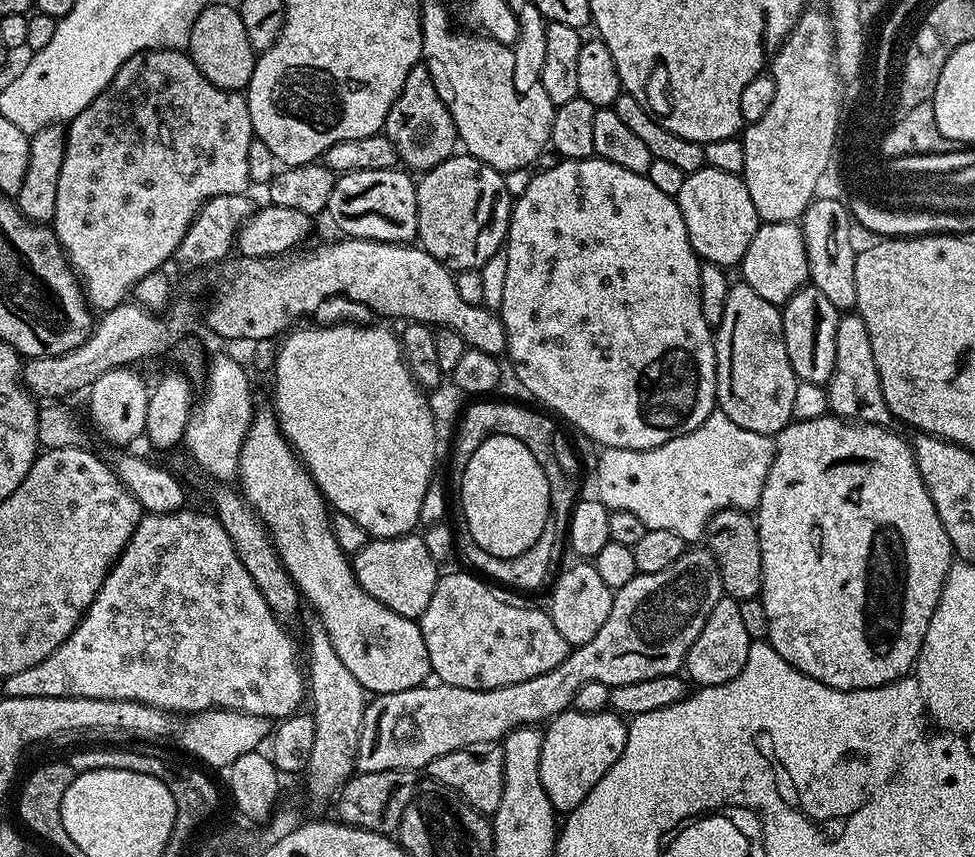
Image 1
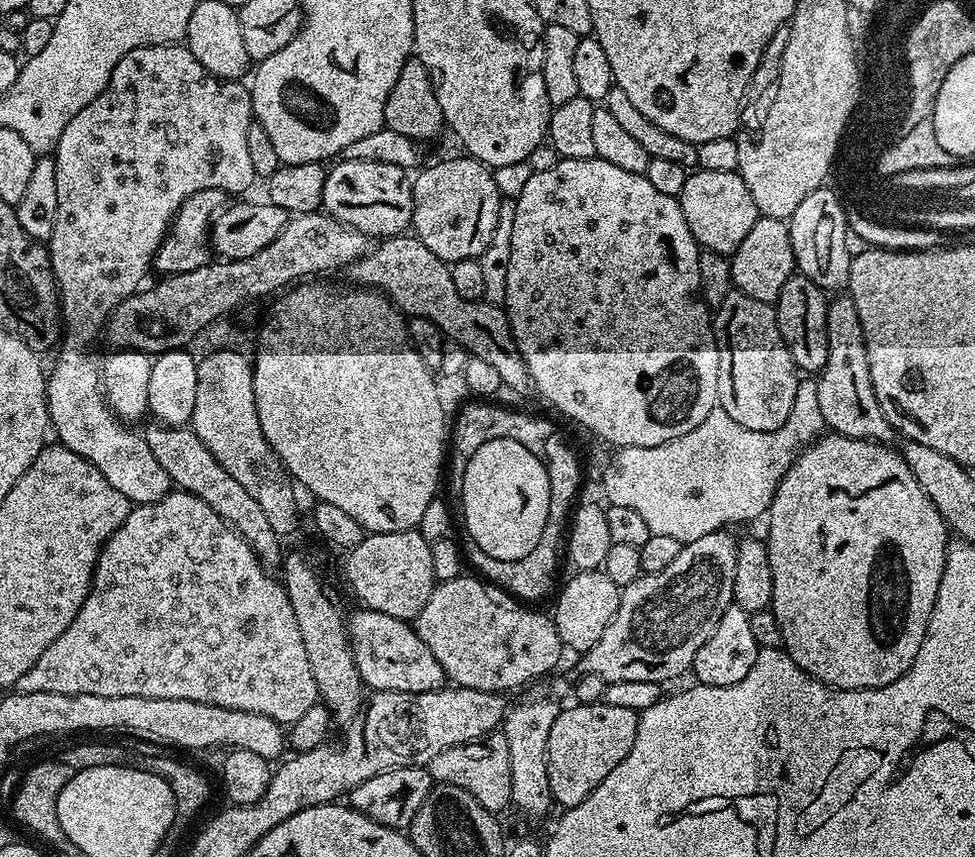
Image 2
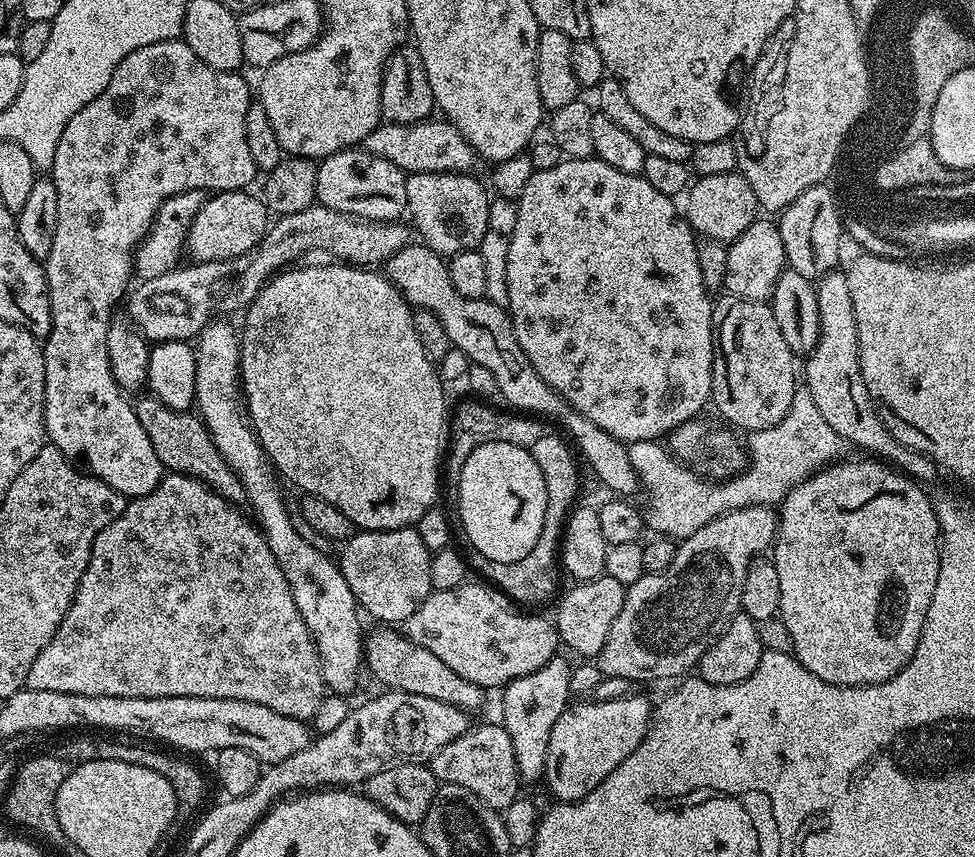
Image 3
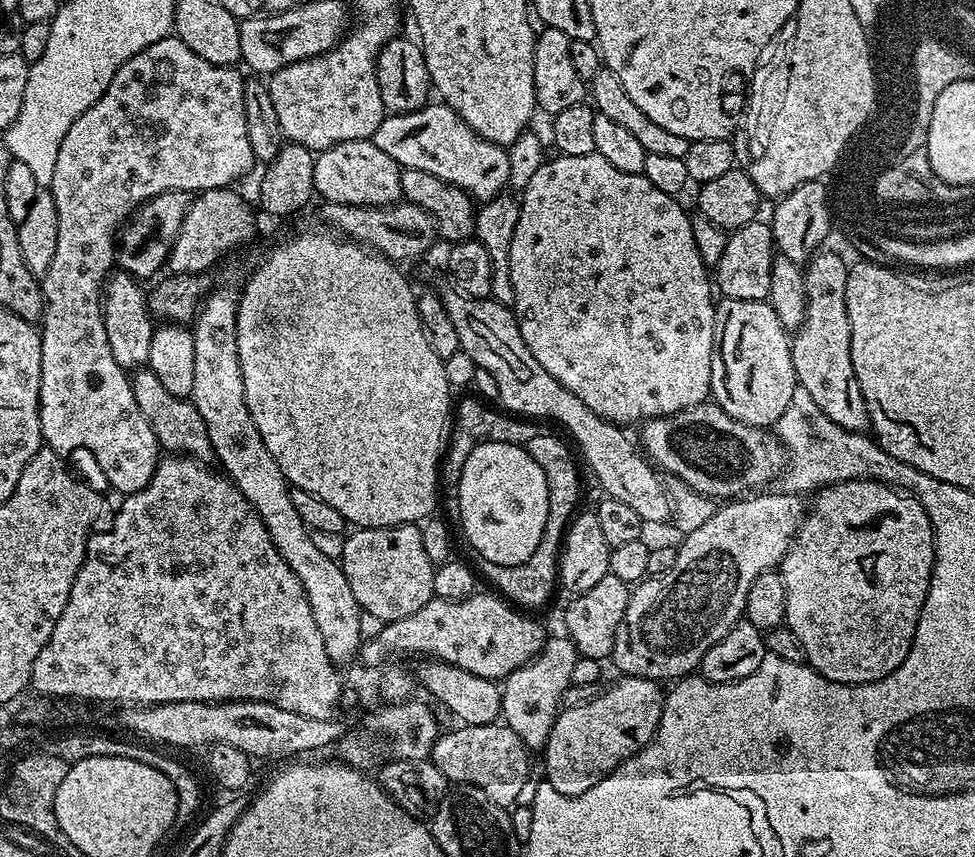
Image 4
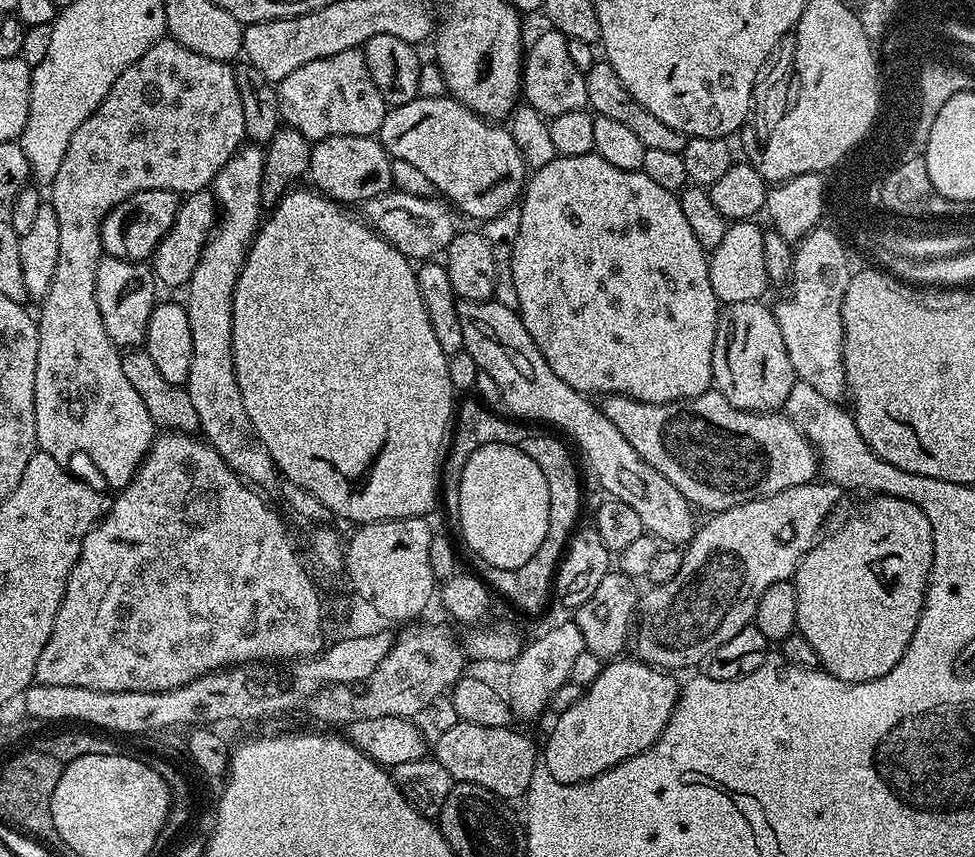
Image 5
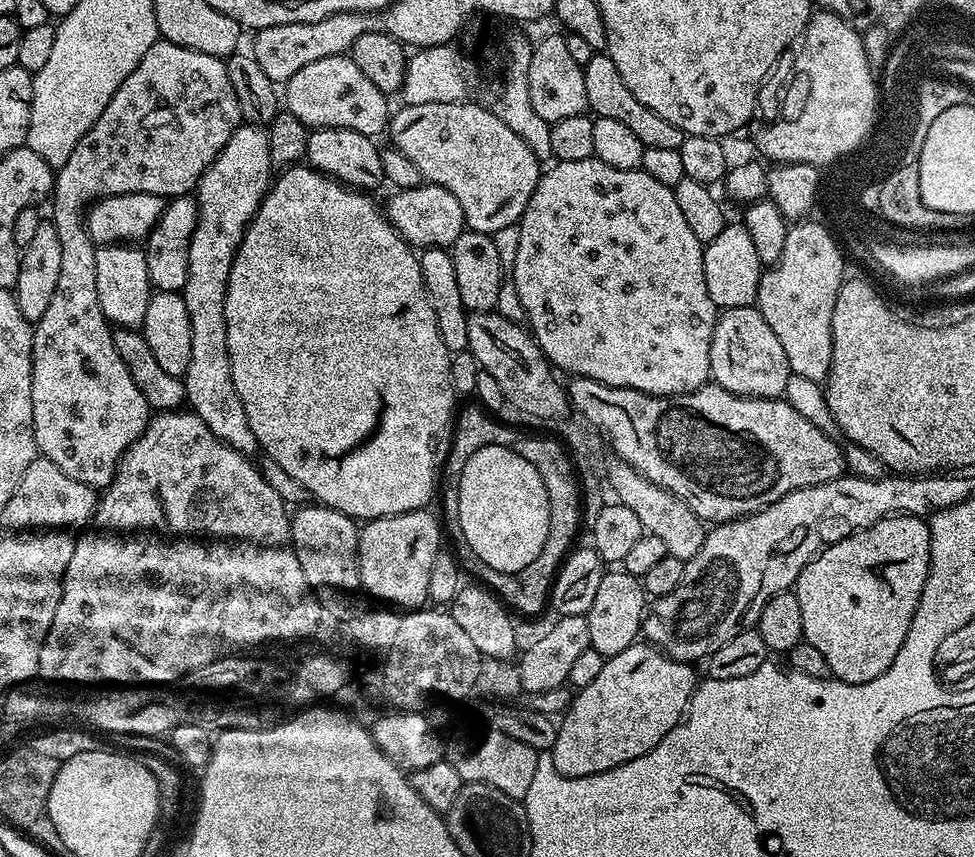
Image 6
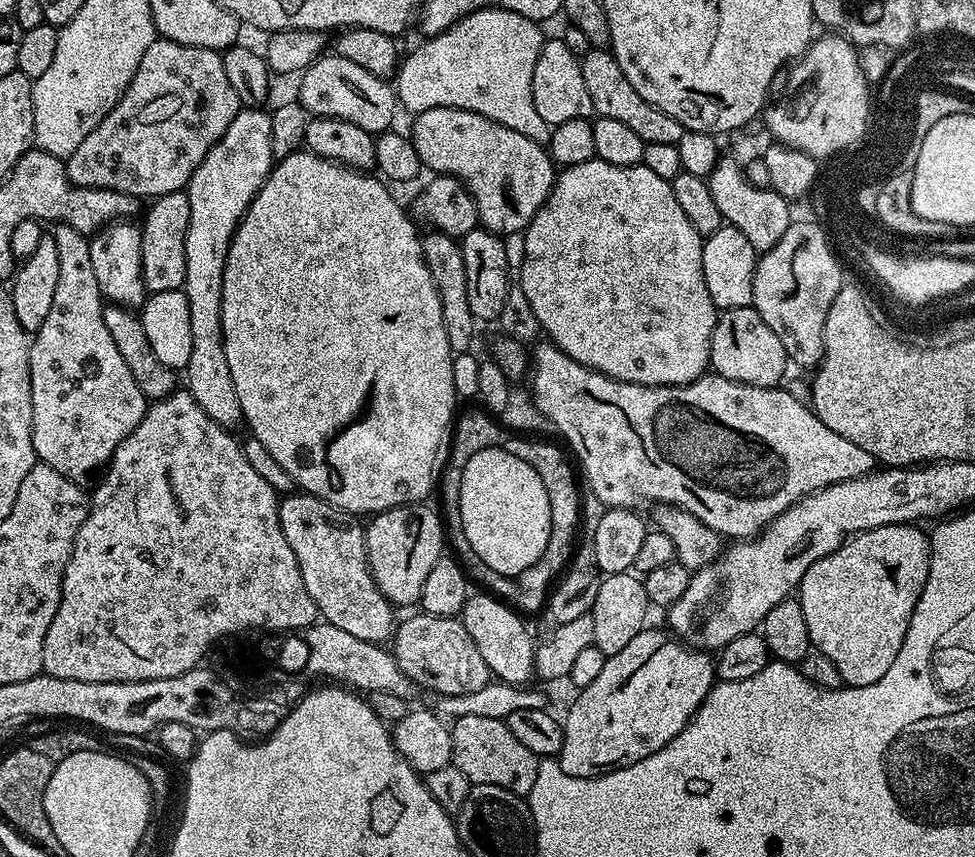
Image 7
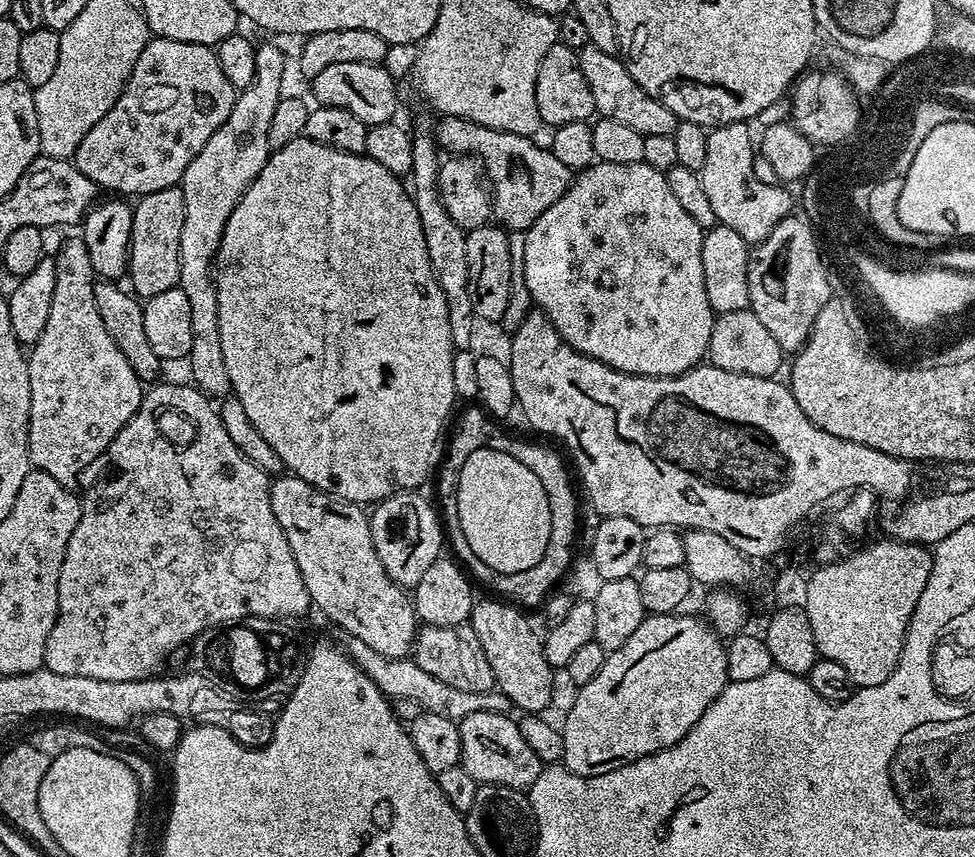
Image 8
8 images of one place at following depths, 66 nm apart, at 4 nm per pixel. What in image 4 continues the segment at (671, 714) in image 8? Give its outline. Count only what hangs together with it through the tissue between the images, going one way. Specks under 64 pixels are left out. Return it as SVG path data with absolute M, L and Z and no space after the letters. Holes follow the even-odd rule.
M621 675L619 679L613 688L605 687L601 695L592 701L586 701L573 708L565 708L557 716L550 730L548 743L542 749L542 755L544 755L544 772L548 775L545 776L546 783L554 786L558 794L563 796L586 794L590 786L598 786L598 782L602 782L606 774L610 774L622 762L626 762L626 758L642 751L656 736L664 709L665 693L661 685L657 681L637 676Z

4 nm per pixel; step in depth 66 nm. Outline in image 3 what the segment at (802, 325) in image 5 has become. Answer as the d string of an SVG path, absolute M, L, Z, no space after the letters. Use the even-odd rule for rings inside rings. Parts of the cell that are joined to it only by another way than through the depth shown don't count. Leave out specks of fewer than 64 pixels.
M833 270L820 277L816 284L818 294L818 318L820 319L820 337L816 349L807 353L808 365L803 365L802 380L806 385L810 398L814 398L814 406L826 418L826 423L849 445L866 448L873 457L887 458L897 469L903 470L917 482L932 480L938 473L938 465L926 454L918 450L910 450L902 442L898 442L890 430L882 422L876 403L870 398L870 390L866 390L866 382L862 382L862 366L860 365L860 351L858 350L858 322L854 318L854 302L850 299L850 282L843 271Z

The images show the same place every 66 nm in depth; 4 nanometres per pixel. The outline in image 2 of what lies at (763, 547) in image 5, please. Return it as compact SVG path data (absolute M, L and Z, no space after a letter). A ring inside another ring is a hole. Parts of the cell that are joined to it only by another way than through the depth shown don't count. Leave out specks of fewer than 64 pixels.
M721 530L710 534L702 534L702 538L683 545L678 558L674 558L674 562L670 562L670 566L666 566L666 570L641 574L637 580L630 582L630 586L623 588L618 602L618 614L614 614L610 626L606 626L606 630L602 633L602 638L598 638L598 642L594 642L594 646L590 646L590 650L579 657L579 671L581 673L598 674L598 678L602 678L605 685L614 682L654 682L655 684L663 685L665 683L664 680L676 680L683 672L687 673L694 662L694 654L698 654L698 649L701 648L702 642L706 642L706 638L710 638L710 634L714 634L714 630L718 626L718 618L722 618L724 611L733 603L732 591L734 590L734 566L736 565L736 545L738 540L737 537L732 537L728 532L731 531Z

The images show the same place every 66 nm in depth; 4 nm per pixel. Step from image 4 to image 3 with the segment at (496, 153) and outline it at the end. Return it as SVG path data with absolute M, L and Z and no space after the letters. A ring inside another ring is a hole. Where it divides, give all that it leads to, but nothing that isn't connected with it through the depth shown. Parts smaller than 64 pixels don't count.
M443 118L419 120L413 124L388 124L375 128L370 130L370 134L366 134L362 147L365 152L374 154L378 158L386 158L386 162L394 162L394 166L398 166L406 174L414 172L471 173L473 171L472 167L478 162L477 152L468 145L466 138L462 134L458 134L454 125Z

